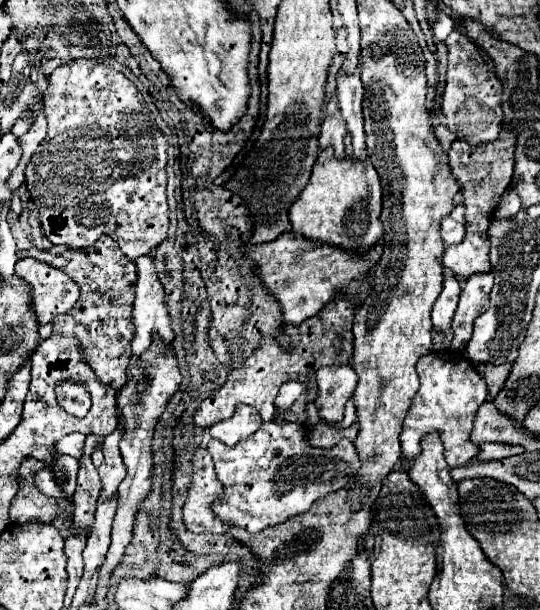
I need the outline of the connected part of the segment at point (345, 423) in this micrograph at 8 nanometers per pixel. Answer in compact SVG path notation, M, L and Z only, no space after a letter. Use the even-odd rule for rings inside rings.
M349 400L347 406L345 406L345 418L343 418L341 422L329 424L329 426L335 426L335 428L349 428L353 422L355 422L355 406L353 406L353 402Z

